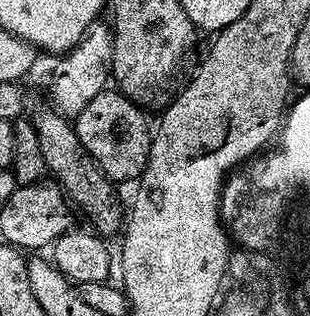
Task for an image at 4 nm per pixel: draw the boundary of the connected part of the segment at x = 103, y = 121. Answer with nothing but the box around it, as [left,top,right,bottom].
[75,90,151,181]

